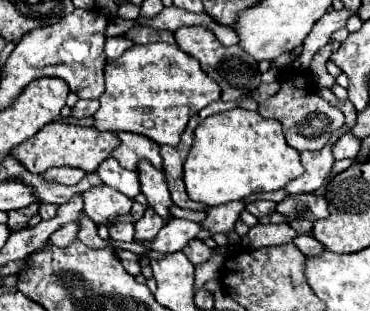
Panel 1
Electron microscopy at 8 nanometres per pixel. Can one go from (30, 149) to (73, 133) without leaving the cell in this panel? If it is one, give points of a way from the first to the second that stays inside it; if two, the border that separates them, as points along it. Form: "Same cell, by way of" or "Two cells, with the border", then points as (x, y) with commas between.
Same cell, by way of (56, 147)

